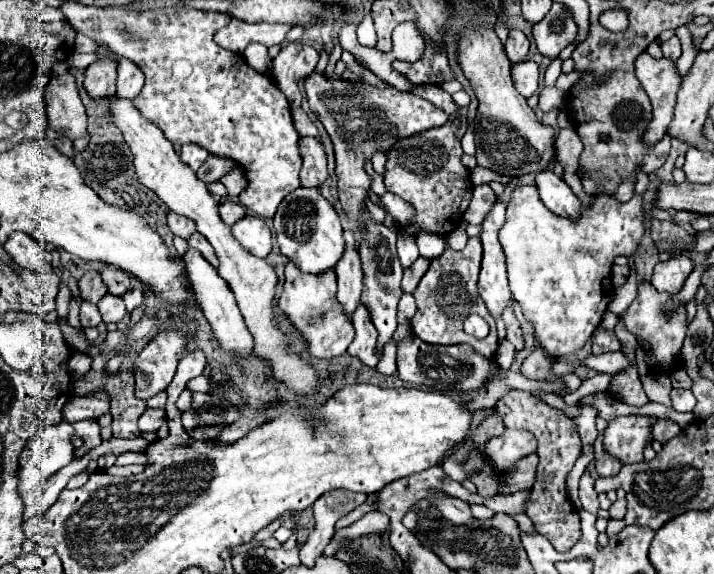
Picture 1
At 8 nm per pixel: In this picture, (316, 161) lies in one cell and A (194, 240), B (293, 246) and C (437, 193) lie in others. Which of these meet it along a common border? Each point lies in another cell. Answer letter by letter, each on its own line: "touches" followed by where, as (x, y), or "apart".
A: apart
B: touches (309, 187)
C: apart

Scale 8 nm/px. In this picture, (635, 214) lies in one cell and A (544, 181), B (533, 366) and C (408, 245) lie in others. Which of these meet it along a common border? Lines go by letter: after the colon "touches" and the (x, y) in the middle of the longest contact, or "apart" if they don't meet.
A: touches (554, 212)
B: touches (545, 350)
C: apart

